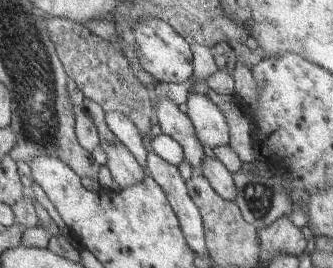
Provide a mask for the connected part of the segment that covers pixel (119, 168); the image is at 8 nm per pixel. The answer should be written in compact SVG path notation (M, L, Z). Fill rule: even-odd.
M103 143L101 147L108 153L109 160L106 165L112 176L113 183L118 187L119 192L145 180L143 169L123 143Z

